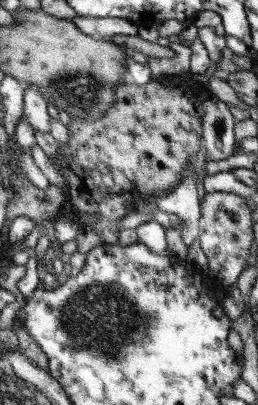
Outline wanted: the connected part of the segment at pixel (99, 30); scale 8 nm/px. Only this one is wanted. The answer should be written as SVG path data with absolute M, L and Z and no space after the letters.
M75 16L69 19L87 35L104 39L107 36L123 37L137 34L137 24L116 17Z

